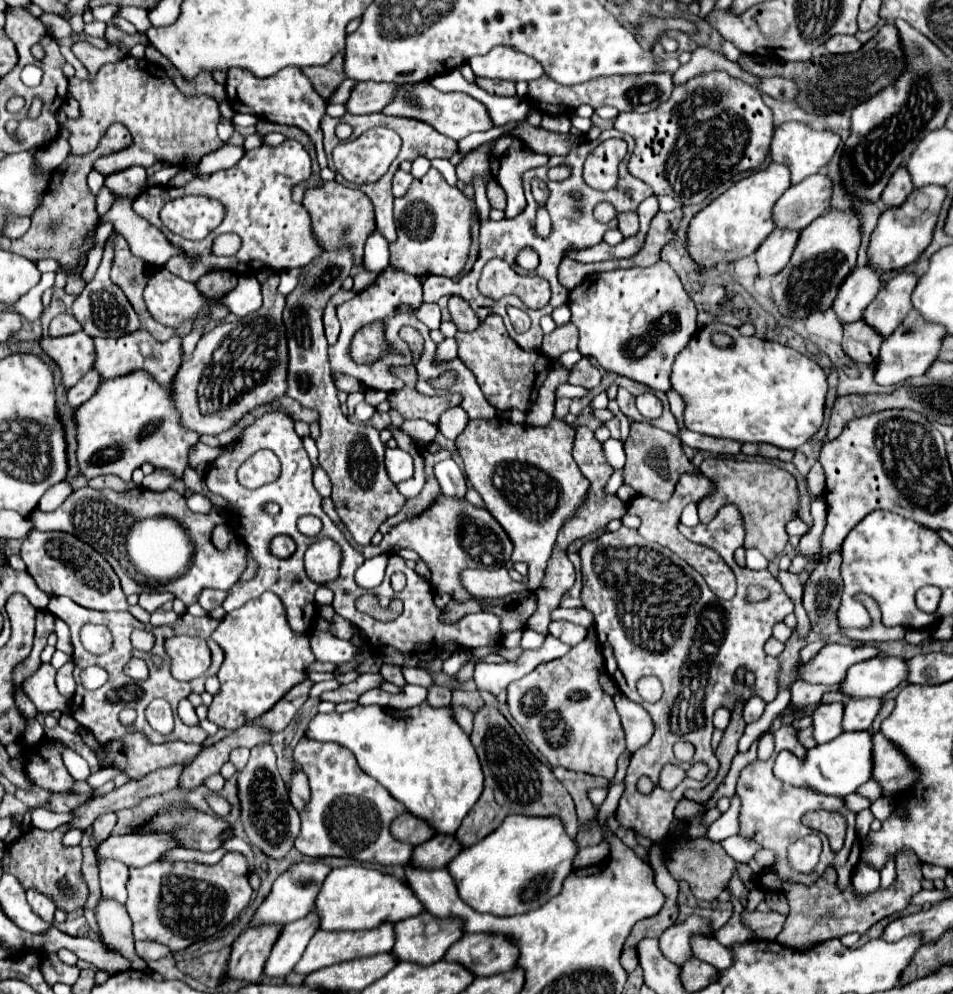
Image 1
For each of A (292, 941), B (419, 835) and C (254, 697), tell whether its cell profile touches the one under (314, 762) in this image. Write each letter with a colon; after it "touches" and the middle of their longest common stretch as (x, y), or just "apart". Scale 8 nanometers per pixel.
A: apart
B: touches (394, 836)
C: apart

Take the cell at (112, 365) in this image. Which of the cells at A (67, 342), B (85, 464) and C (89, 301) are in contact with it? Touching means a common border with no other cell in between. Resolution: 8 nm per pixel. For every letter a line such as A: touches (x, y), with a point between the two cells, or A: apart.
A: touches (95, 353)
B: touches (135, 371)
C: touches (117, 337)

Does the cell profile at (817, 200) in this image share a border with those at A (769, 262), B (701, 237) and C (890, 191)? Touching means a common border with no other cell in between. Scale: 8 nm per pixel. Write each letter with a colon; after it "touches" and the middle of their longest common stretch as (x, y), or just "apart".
A: touches (787, 228)
B: touches (774, 206)
C: apart

